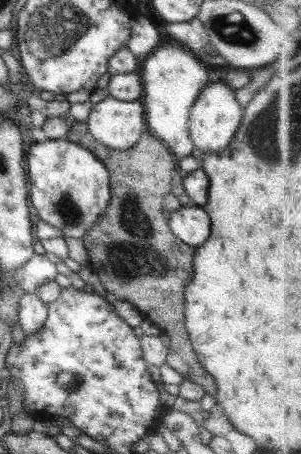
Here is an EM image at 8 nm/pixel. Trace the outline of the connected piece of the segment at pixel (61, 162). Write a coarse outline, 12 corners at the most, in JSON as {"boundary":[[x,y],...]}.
{"boundary":[[32,141],[28,196],[78,238],[110,200],[105,166],[67,141]]}

